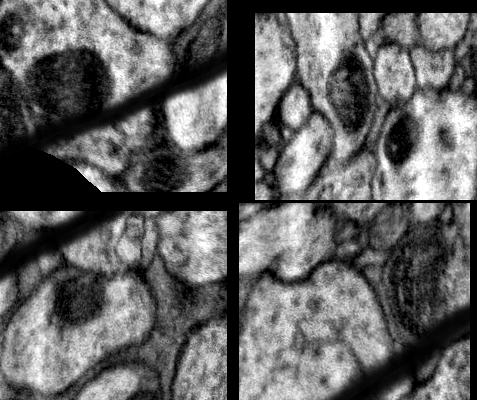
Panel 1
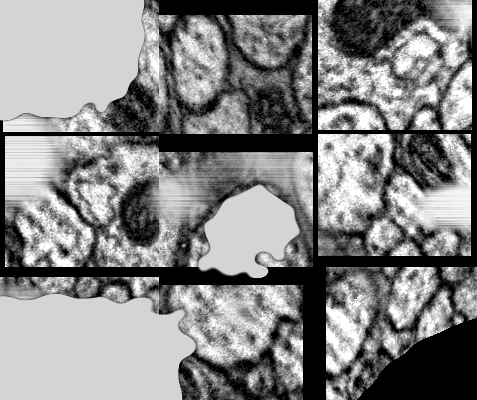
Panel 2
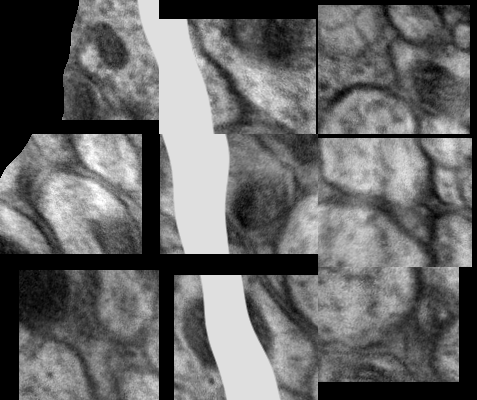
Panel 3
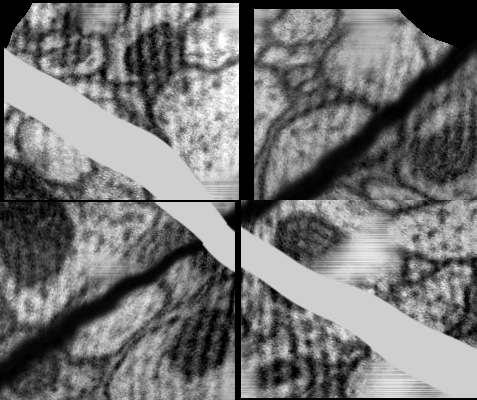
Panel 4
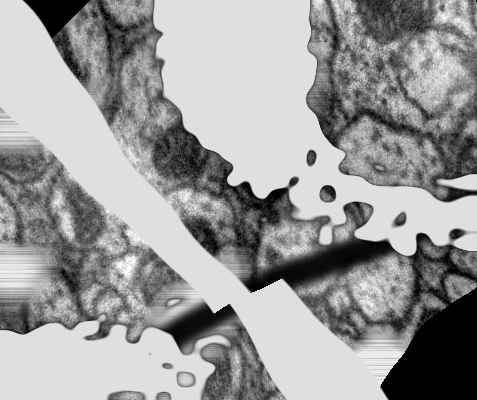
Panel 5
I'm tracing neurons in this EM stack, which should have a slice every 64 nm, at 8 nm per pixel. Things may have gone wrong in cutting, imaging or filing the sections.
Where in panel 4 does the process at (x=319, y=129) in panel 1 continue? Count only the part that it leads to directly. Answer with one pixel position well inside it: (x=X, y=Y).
(x=78, y=61)

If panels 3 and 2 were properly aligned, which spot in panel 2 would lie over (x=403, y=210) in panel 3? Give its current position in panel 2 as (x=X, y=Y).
(x=324, y=224)

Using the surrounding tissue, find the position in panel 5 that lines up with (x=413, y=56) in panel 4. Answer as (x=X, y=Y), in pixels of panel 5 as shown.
(x=375, y=311)

